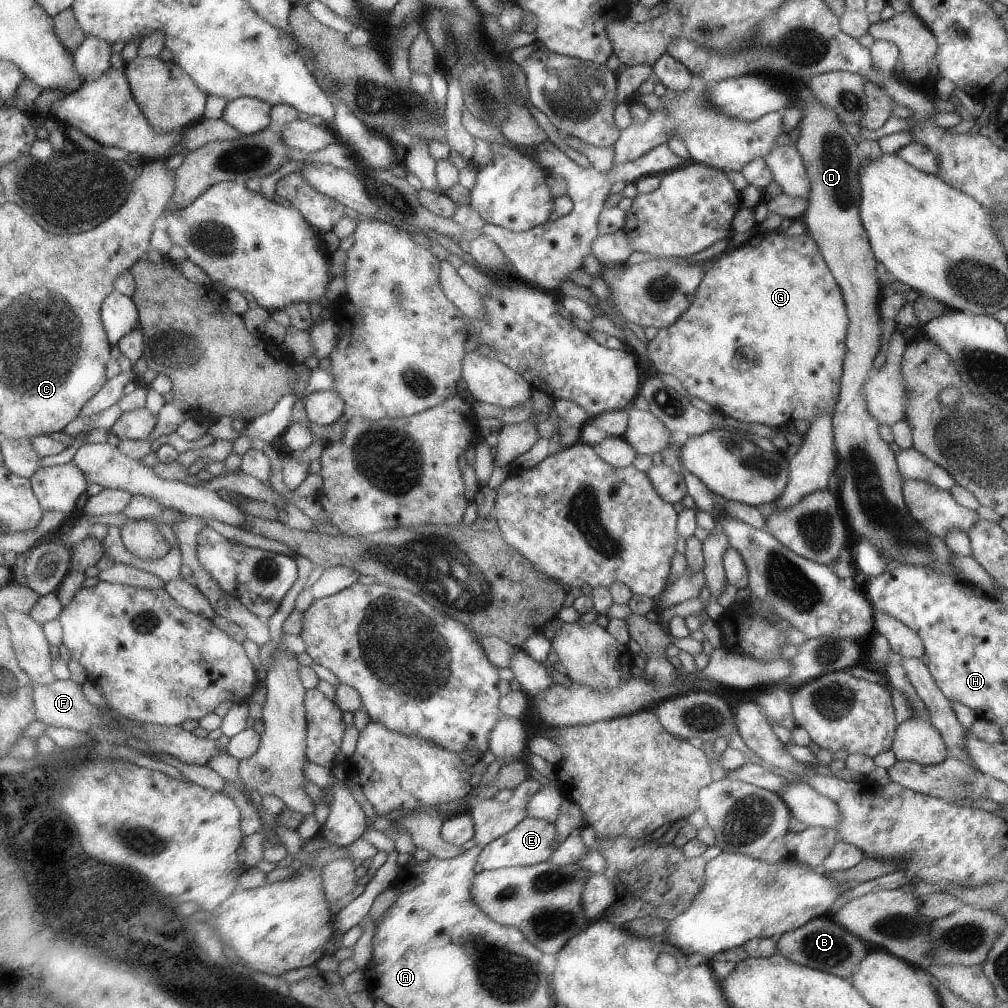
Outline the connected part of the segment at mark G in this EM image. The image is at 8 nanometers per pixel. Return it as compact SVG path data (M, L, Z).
M780 230L764 232L763 239L758 246L748 242L728 248L713 259L699 284L698 292L692 304L684 311L674 324L662 327L656 338L647 344L647 352L652 369L657 373L673 374L673 380L682 384L692 397L708 402L714 410L726 417L732 417L741 423L758 423L766 426L784 428L786 424L796 419L812 422L820 415L833 414L843 375L843 362L846 356L846 339L850 319L846 303L832 271L828 268L819 246L808 232L801 235L787 236Z

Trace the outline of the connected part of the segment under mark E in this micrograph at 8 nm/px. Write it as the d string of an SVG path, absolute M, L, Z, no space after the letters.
M526 816L510 832L487 844L478 856L477 862L483 866L484 871L487 871L502 867L523 867L550 861L552 853L557 849L554 848L553 850L553 843L557 836L555 830L554 823Z

